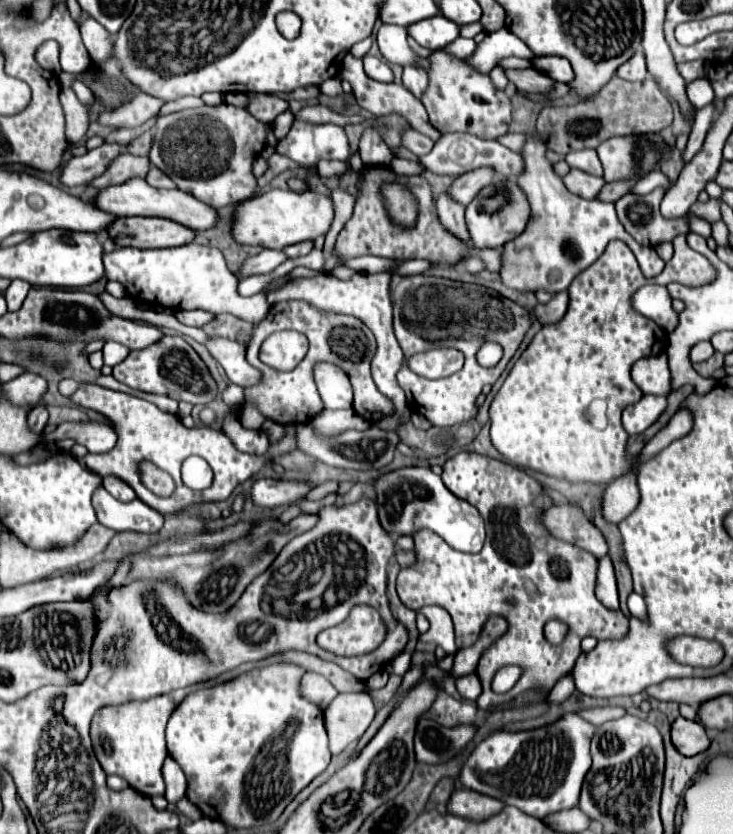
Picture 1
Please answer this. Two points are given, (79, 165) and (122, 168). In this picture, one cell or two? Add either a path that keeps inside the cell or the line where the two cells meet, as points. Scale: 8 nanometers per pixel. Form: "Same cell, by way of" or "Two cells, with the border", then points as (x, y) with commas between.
Two cells, with the border (89, 186), (92, 180), (104, 174), (110, 167), (110, 164), (117, 160), (123, 154), (123, 151), (126, 150)

